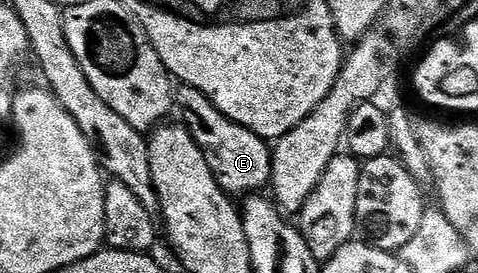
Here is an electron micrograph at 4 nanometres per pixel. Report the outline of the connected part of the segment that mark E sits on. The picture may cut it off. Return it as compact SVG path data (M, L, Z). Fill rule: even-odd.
M186 85L180 86L174 92L173 99L178 110L179 107L181 109L187 130L207 156L207 163L225 192L241 197L260 192L270 184L272 150L266 140L225 117L199 90Z

